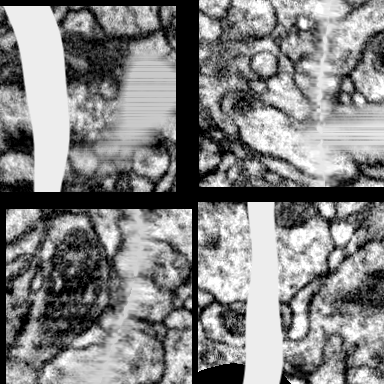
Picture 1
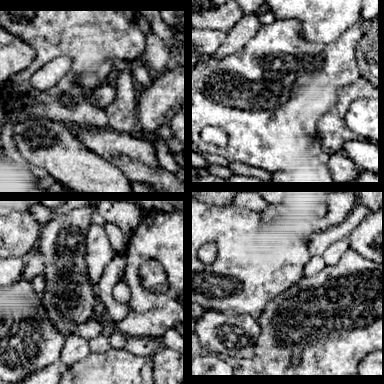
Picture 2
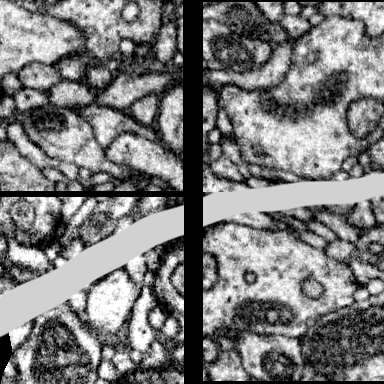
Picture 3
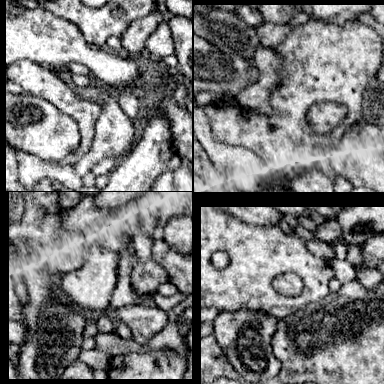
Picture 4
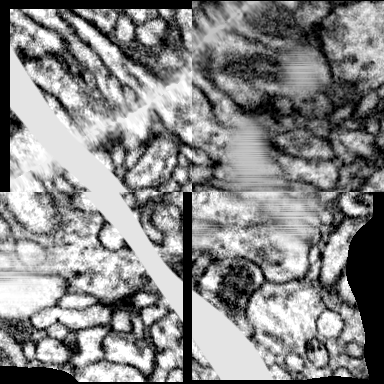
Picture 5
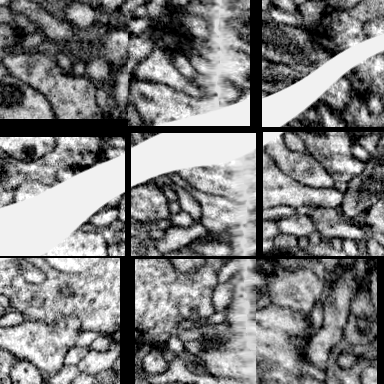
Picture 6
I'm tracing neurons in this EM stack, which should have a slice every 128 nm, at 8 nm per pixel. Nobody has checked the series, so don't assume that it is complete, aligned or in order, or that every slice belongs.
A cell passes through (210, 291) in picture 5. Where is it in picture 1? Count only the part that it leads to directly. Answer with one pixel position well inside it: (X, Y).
(235, 324)

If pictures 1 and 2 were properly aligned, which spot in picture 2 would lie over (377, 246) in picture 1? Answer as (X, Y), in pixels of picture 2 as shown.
(348, 265)

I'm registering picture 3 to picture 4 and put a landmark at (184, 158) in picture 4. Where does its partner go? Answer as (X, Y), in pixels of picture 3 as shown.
(217, 160)

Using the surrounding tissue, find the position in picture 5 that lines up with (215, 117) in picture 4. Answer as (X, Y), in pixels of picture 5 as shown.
(225, 98)

